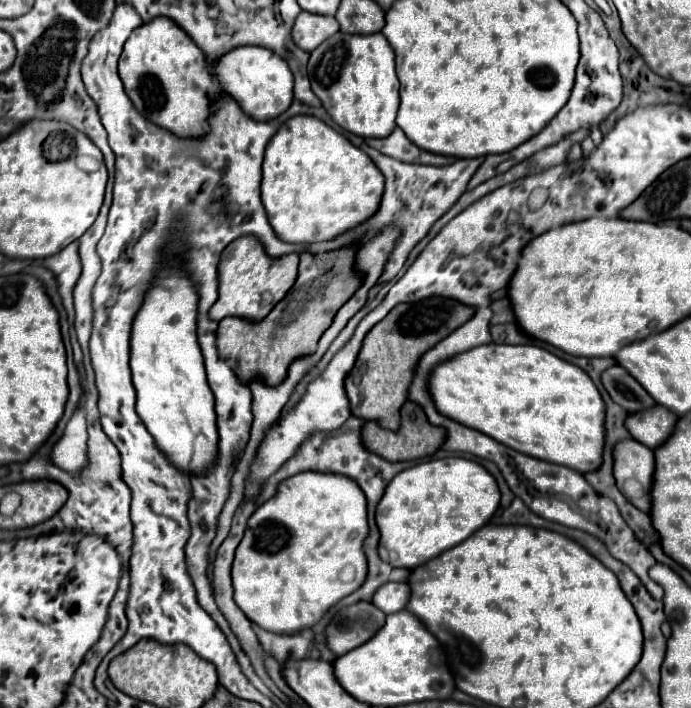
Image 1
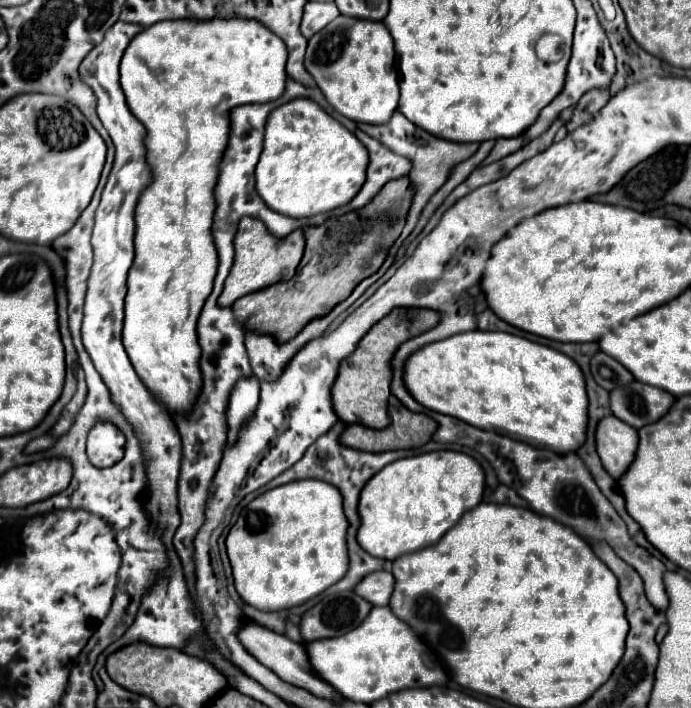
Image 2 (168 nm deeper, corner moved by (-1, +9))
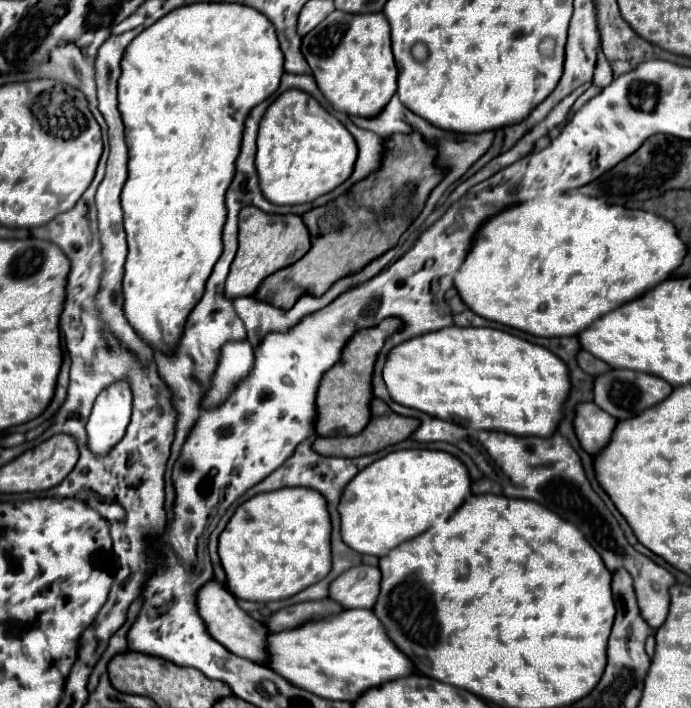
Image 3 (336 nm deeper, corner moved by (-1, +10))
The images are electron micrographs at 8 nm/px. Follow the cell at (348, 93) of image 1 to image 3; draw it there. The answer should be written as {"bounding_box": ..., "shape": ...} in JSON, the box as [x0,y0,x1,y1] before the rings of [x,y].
{"bounding_box":[302,11,398,117],"shape":[[[332,11],[302,39],[302,55],[330,105],[348,115],[374,117],[396,93],[398,69],[390,47],[390,25],[384,13],[352,15]]]}

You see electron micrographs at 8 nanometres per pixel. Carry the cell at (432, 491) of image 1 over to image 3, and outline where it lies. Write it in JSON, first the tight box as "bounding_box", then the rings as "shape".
{"bounding_box":[338,449,470,557],"shape":[[[400,449],[392,451],[386,457],[374,461],[362,473],[358,473],[352,483],[348,483],[342,491],[342,499],[338,505],[340,513],[340,535],[342,541],[358,553],[384,557],[396,545],[428,531],[436,517],[448,519],[470,495],[470,477],[462,461],[452,457],[444,451],[430,451],[430,449]]]}

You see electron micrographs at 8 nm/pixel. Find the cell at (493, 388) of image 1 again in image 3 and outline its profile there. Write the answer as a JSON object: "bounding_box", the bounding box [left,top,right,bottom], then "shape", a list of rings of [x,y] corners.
{"bounding_box":[382,325,570,437],"shape":[[[450,325],[450,327],[444,327],[440,331],[430,331],[430,333],[424,333],[420,337],[412,337],[400,345],[396,345],[388,357],[386,357],[386,363],[384,363],[384,369],[382,369],[382,379],[388,387],[388,393],[392,397],[392,401],[404,405],[404,407],[412,407],[412,409],[418,409],[418,411],[424,412],[428,415],[436,415],[440,419],[450,419],[462,427],[472,427],[472,429],[486,429],[486,431],[504,431],[504,433],[512,433],[512,435],[536,435],[536,437],[550,437],[556,427],[558,427],[558,421],[562,419],[562,403],[564,399],[568,397],[568,391],[570,391],[570,379],[568,379],[568,369],[564,365],[562,359],[558,359],[554,353],[550,353],[548,349],[540,347],[540,345],[534,345],[534,343],[528,343],[516,335],[510,335],[506,331],[500,331],[500,329],[490,329],[490,327],[458,327],[458,325]]]}

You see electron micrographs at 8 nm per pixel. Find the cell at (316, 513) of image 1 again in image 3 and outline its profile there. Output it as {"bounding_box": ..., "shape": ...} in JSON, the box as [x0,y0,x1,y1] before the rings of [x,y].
{"bounding_box":[218,489,332,603],"shape":[[[280,489],[280,491],[260,493],[248,499],[236,509],[226,529],[220,533],[220,541],[218,541],[218,555],[226,573],[228,591],[238,599],[268,603],[268,601],[288,599],[300,593],[302,589],[314,585],[316,581],[328,575],[332,565],[332,557],[328,549],[330,531],[332,531],[332,525],[326,509],[326,499],[318,491]]]}

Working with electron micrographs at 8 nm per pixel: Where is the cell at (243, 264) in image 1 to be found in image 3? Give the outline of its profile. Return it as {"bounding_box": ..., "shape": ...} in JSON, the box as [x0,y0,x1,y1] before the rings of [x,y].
{"bounding_box":[226,207,310,297],"shape":[[[244,207],[240,211],[238,253],[226,279],[226,297],[254,295],[260,283],[274,271],[296,263],[310,249],[310,235],[302,217],[298,215],[270,215],[258,207]]]}

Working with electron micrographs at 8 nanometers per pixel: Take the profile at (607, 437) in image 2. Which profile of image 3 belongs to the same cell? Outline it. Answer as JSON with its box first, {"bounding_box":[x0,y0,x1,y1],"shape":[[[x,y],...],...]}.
{"bounding_box":[574,403,616,455],"shape":[[[578,403],[574,409],[574,431],[582,449],[590,455],[600,451],[612,437],[616,419],[604,413],[596,403]]]}

